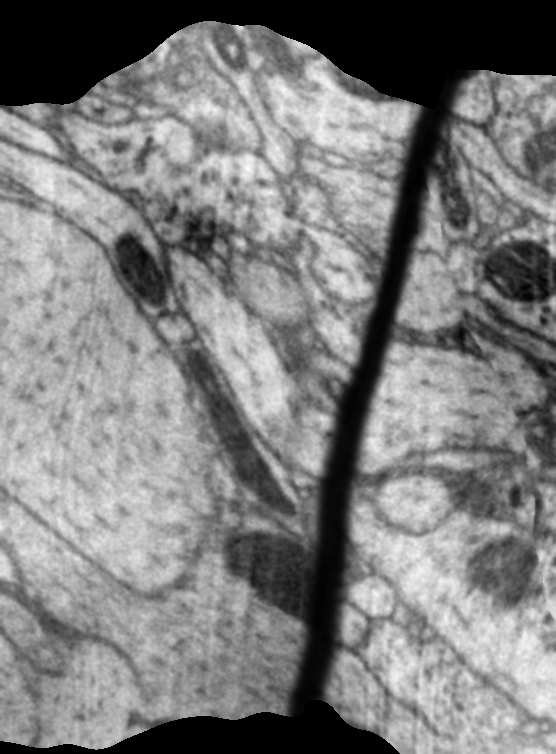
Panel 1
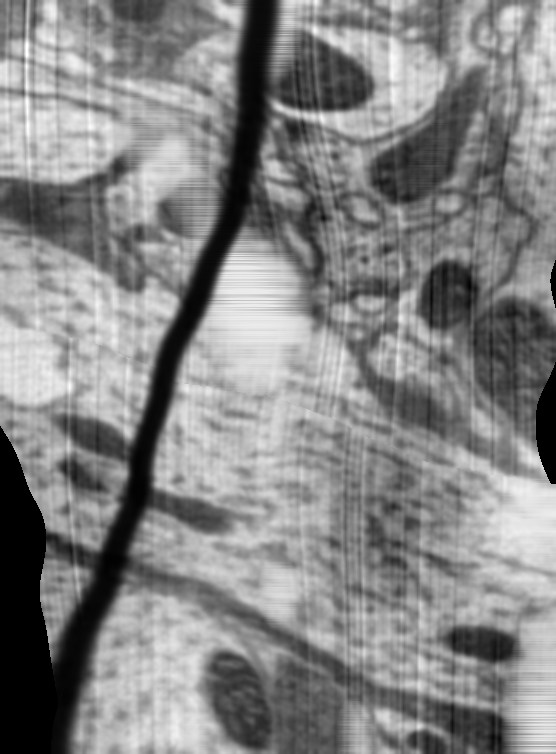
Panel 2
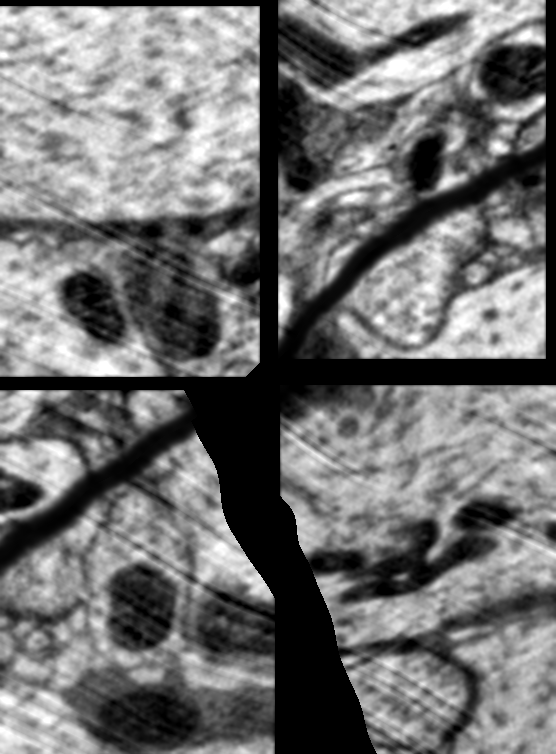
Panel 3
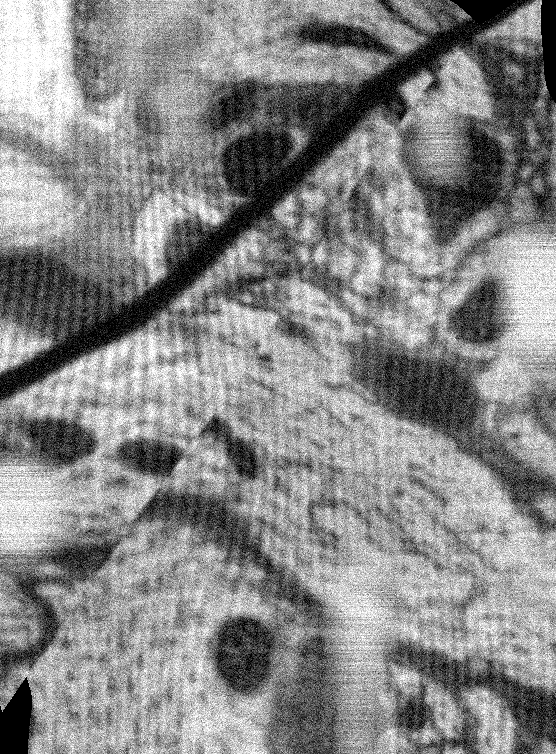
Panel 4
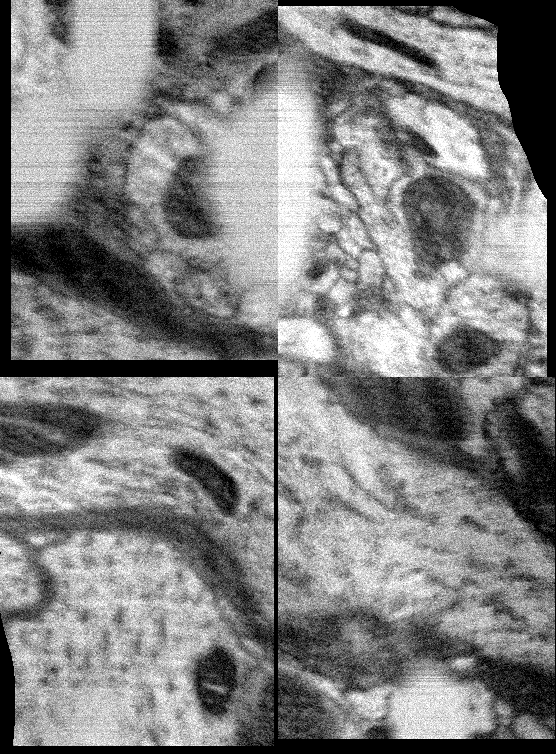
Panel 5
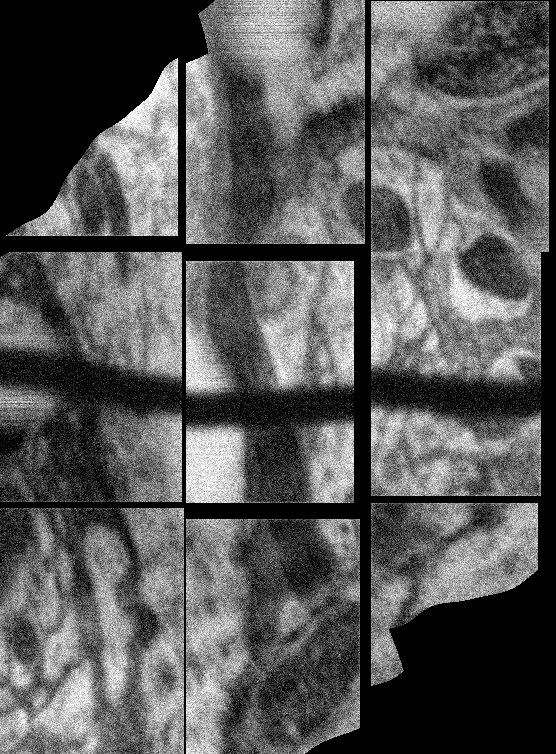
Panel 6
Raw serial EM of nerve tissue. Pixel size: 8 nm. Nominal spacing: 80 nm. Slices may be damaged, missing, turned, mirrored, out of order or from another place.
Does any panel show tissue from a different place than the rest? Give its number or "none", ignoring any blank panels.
1

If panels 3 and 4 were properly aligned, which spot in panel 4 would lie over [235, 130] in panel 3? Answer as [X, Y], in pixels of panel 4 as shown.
[442, 590]

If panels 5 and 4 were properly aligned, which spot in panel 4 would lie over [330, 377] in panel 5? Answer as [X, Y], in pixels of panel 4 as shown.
[339, 368]

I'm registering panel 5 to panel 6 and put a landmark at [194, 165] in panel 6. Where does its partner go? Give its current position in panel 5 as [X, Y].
[48, 314]

